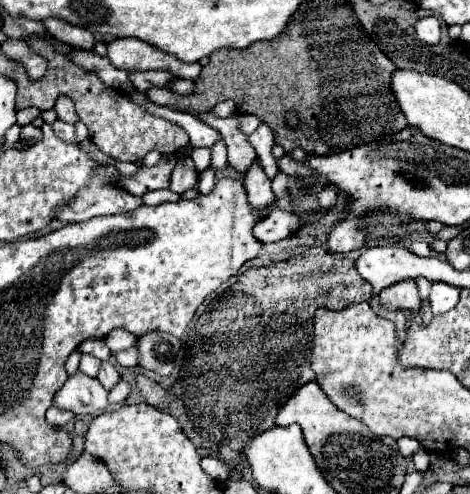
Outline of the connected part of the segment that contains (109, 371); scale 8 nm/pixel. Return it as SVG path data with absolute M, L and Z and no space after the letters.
M102 362L100 364L100 372L98 372L98 380L100 380L100 384L106 390L110 390L116 384L116 380L120 380L120 374L118 374L118 370L110 362Z

